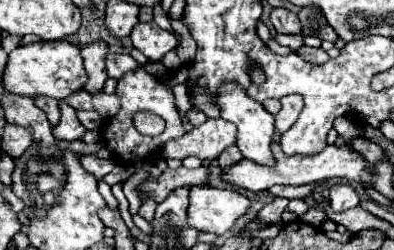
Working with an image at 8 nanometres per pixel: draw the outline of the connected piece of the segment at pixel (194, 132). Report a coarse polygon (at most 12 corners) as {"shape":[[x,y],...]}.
{"shape":[[207,119],[163,147],[165,159],[213,161],[235,145],[237,127]]}

